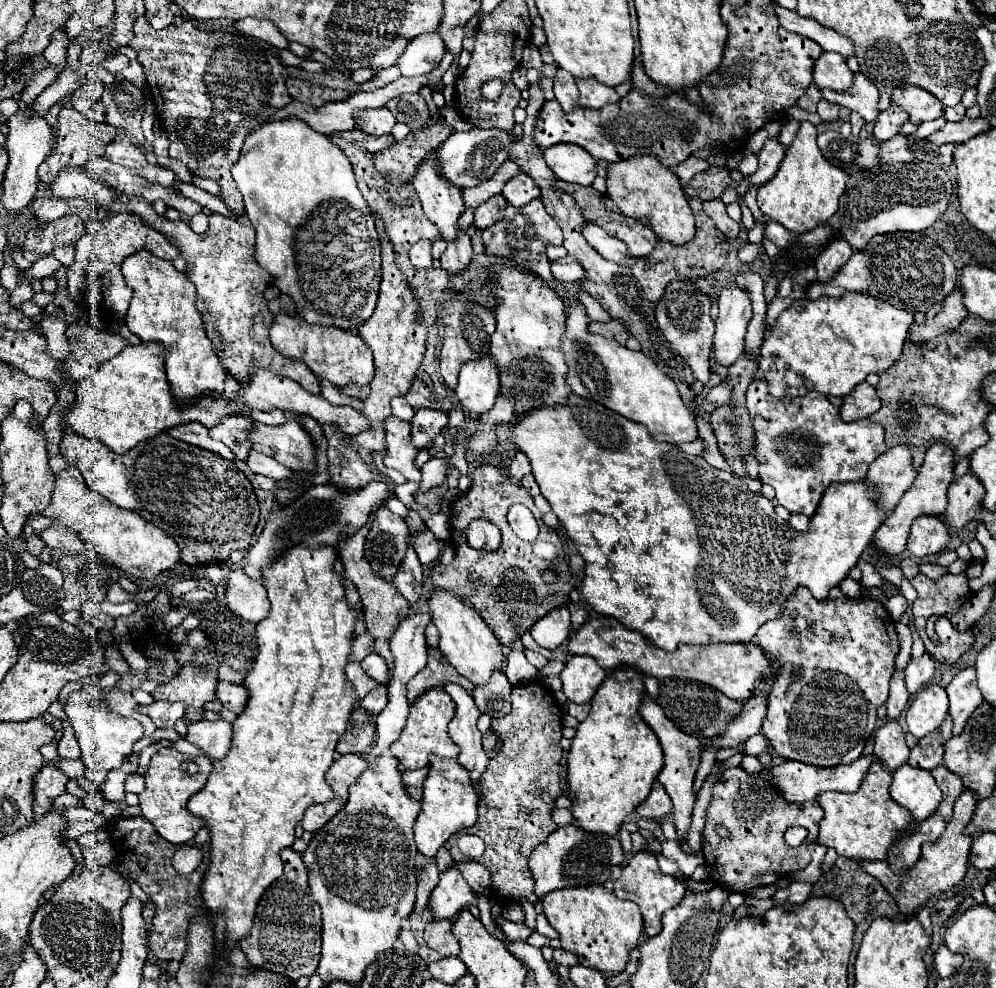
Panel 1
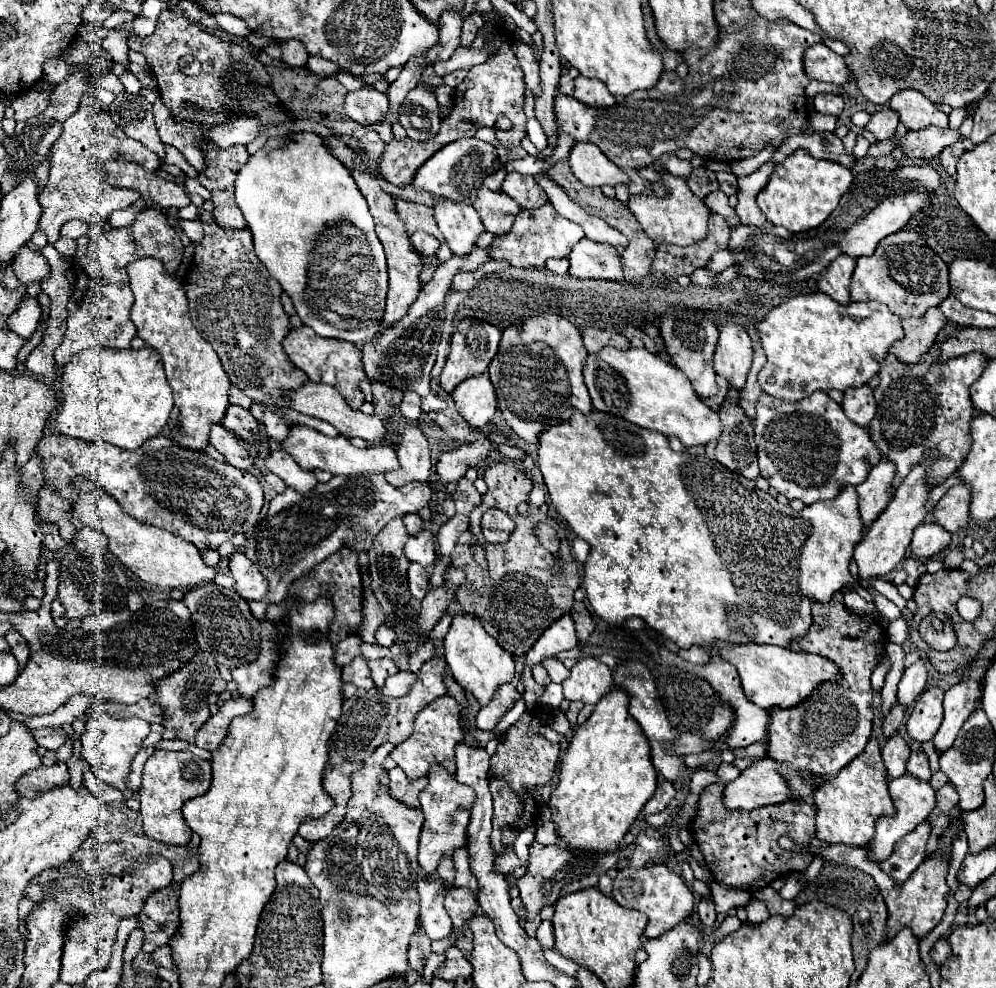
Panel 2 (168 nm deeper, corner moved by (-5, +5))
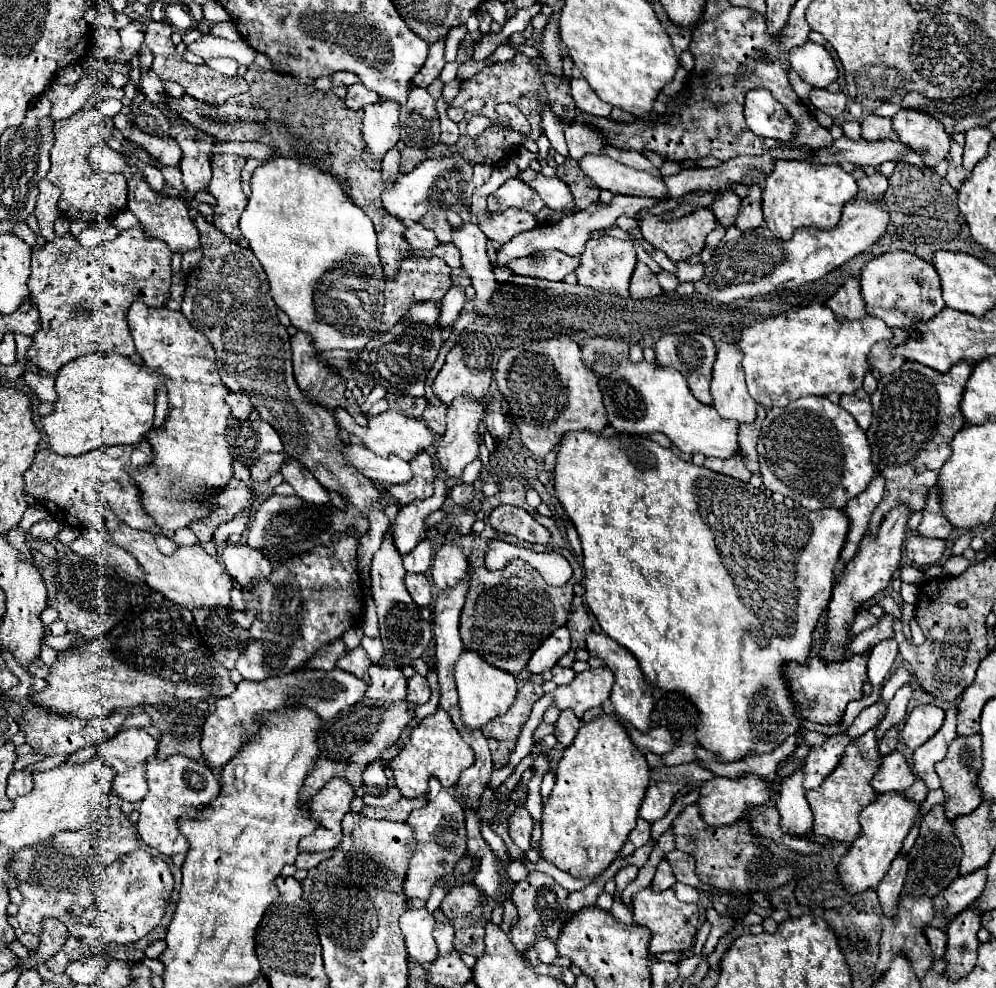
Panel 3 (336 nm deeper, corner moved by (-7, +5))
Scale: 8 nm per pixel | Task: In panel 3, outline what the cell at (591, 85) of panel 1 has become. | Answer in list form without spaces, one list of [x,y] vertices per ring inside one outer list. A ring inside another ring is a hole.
[[[584,78],[570,80],[570,94],[576,102],[576,108],[586,112],[586,114],[610,116],[610,112],[612,112],[612,106],[608,106],[608,102],[602,102]]]

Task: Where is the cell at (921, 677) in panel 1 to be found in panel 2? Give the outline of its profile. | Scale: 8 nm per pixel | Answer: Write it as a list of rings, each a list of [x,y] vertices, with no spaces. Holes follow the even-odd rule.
[[[918,660],[910,668],[906,668],[900,684],[898,684],[898,704],[908,708],[922,694],[926,686],[926,662]]]

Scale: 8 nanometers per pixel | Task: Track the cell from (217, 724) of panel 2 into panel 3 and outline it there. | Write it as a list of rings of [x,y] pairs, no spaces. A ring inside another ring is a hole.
[[[298,670],[294,674],[286,674],[282,678],[268,678],[264,682],[248,682],[242,680],[232,696],[220,698],[216,702],[216,710],[208,714],[202,730],[202,756],[208,760],[210,768],[220,770],[224,762],[236,756],[240,746],[256,734],[256,714],[260,710],[276,710],[284,708],[286,704],[304,704],[312,710],[316,710],[322,720],[334,718],[344,706],[356,704],[364,692],[366,692],[366,682],[356,678],[354,674],[344,674],[344,670]]]

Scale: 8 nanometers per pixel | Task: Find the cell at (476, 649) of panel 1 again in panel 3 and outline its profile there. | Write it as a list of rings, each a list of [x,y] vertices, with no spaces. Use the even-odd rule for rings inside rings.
[[[464,650],[460,654],[460,660],[456,662],[456,668],[454,668],[454,676],[456,676],[456,686],[458,686],[458,696],[460,696],[460,708],[462,708],[464,722],[472,728],[482,728],[484,722],[504,714],[504,710],[508,710],[508,706],[512,704],[512,700],[516,696],[516,690],[518,690],[516,680],[510,672],[488,664],[474,650]]]

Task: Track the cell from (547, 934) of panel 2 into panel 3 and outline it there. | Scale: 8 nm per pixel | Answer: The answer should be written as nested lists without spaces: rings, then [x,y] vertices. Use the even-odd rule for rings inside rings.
[[[536,938],[534,950],[536,950],[538,958],[544,964],[556,964],[556,966],[564,966],[564,968],[568,968],[572,964],[568,958],[558,954],[558,950],[556,950],[556,946],[554,946],[554,942],[550,938]]]

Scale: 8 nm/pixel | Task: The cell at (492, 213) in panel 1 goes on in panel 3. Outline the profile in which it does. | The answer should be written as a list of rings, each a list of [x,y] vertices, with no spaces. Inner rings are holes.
[[[508,208],[504,212],[494,212],[492,216],[480,216],[478,224],[484,230],[484,234],[488,234],[490,240],[504,244],[512,236],[536,228],[538,220],[534,214],[528,214],[526,210]]]

